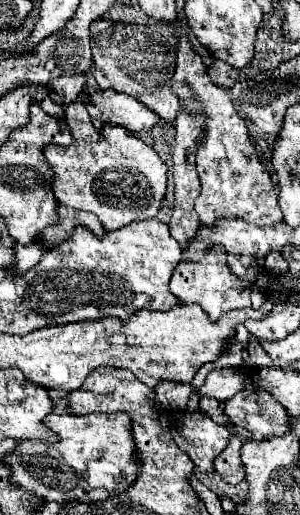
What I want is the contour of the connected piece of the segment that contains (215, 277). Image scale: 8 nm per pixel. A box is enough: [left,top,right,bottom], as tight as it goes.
[169,244,251,320]

